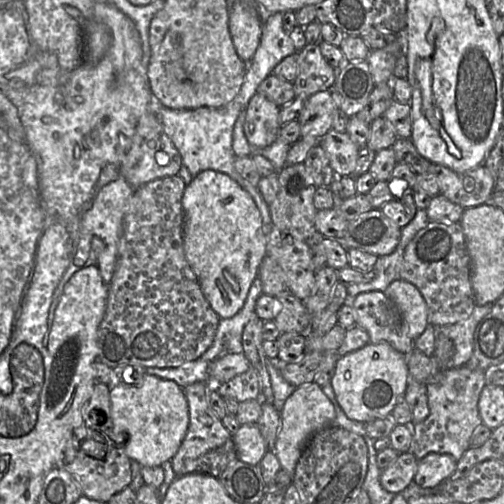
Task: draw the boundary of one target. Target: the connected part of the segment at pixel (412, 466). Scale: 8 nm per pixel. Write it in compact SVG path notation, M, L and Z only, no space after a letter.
M411 452L399 453L397 459L381 471L382 487L393 494L403 492L413 481L418 461Z

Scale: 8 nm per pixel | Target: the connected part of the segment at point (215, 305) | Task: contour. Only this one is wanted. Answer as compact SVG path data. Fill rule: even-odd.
M204 170L193 177L182 197L184 213L183 245L186 260L200 289L220 319L232 318L243 307L249 289L266 256L266 228L252 196L225 173Z

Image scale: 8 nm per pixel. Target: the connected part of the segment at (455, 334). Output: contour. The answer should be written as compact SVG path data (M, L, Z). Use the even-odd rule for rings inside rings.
M493 304L476 305L468 319L452 325L434 326L435 340L437 340L437 333L443 334L453 341L455 347L454 355L444 369L464 366L470 360L474 350L475 329L479 322L490 313L492 306Z

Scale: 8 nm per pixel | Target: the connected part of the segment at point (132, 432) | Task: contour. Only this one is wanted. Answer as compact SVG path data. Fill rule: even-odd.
M146 373L136 384L115 384L110 389L110 402L113 432L125 435L125 452L130 459L155 467L175 456L189 425L187 400L177 383Z

